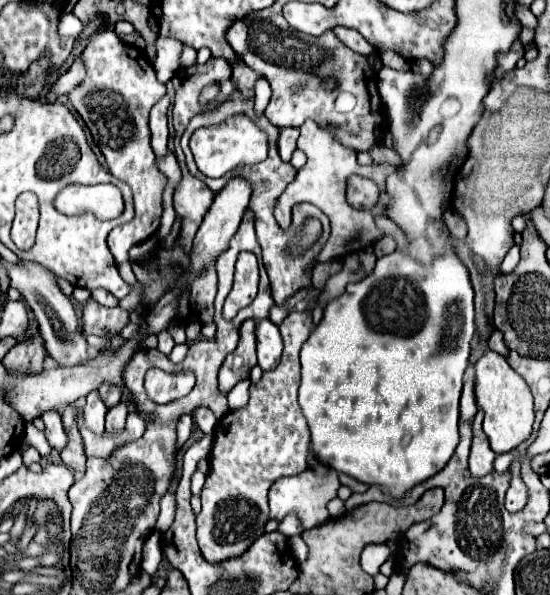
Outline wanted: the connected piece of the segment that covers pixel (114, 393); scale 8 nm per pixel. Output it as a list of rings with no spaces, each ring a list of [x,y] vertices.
[[[100,386],[98,392],[100,392],[100,398],[104,400],[106,408],[112,408],[112,406],[116,406],[118,402],[122,402],[120,388],[114,388],[114,386]]]

